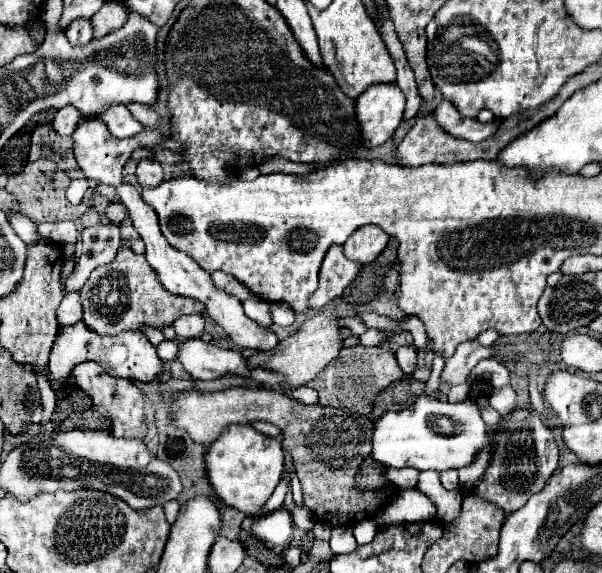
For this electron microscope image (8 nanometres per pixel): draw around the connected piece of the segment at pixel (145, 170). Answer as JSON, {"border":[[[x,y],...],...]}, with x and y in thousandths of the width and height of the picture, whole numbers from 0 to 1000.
{"border":[[[239,277],[229,284],[229,295],[226,295],[226,309],[233,316],[236,326],[259,326],[272,316],[272,295],[262,281],[249,281],[249,277]]]}

